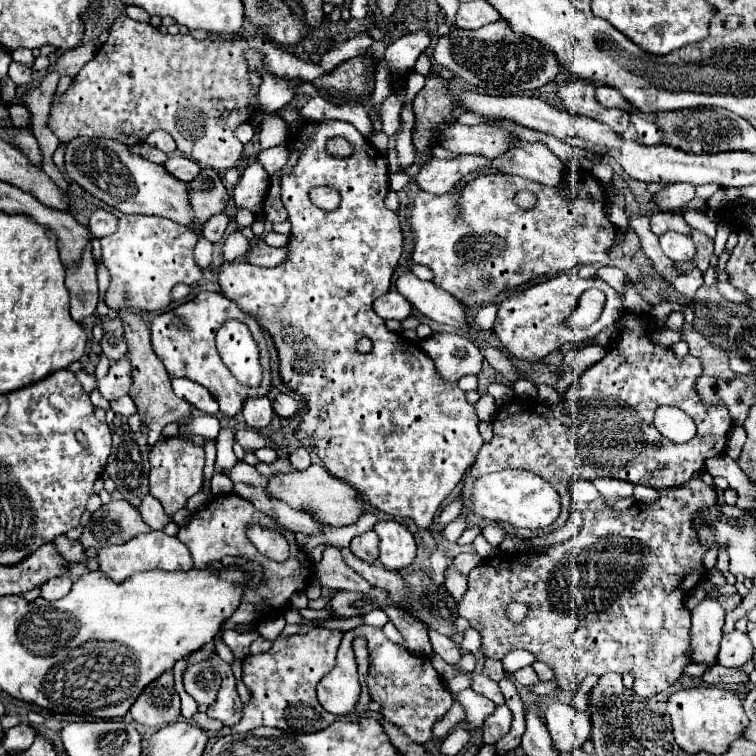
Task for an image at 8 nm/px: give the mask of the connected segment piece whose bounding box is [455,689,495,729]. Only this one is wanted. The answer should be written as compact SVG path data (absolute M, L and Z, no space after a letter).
M463 689L455 695L455 701L463 705L465 709L465 723L471 727L471 729L477 729L481 727L481 723L485 721L487 715L491 715L491 711L495 711L495 703L479 693L475 693L473 689Z

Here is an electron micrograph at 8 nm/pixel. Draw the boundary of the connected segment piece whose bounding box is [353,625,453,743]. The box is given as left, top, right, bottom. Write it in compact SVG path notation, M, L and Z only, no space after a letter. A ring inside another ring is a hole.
M361 625L353 629L357 637L367 639L369 649L369 693L371 699L381 703L381 715L391 721L395 727L399 727L413 743L427 743L433 739L431 729L437 721L443 719L443 715L453 705L451 693L443 687L441 677L433 667L429 657L419 657L409 653L405 647L389 641L381 629Z

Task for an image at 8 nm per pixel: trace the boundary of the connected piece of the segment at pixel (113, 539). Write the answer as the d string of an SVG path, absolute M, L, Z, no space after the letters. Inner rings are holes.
M113 499L101 505L85 525L81 543L85 549L119 545L139 533L149 533L149 525L139 517L139 511L125 499Z

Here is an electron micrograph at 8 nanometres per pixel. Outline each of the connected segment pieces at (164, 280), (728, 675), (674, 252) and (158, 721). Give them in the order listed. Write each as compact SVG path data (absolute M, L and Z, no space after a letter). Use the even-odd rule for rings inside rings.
M123 215L117 231L101 239L101 257L111 273L111 285L105 297L109 309L129 307L133 311L161 311L171 303L171 287L177 283L195 283L201 279L201 269L193 261L197 235L191 229L165 217Z
M715 665L711 669L707 669L701 675L701 681L705 685L729 685L729 683L745 683L747 675L739 673L739 669L727 669L721 665Z
M663 233L659 237L661 249L663 253L671 259L671 261L689 261L695 253L695 245L691 241L689 235L681 235L681 233Z
M167 671L149 683L129 711L137 723L147 727L161 727L177 721L181 715L181 701L173 687L173 673Z

